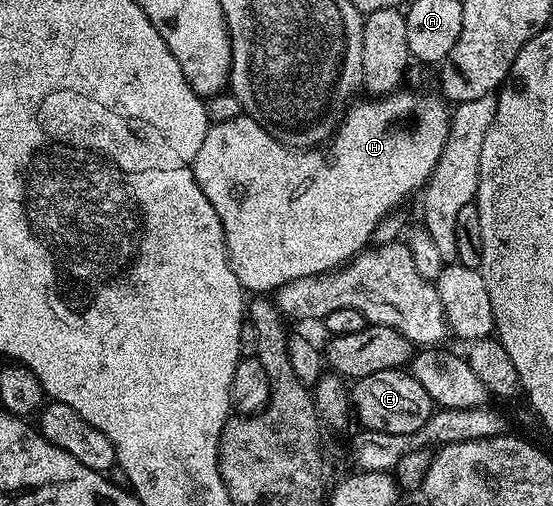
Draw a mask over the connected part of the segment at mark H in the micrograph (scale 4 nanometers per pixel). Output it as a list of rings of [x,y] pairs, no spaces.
[[[360,102],[353,103],[345,115],[334,139],[331,141],[332,153],[323,156],[320,150],[293,150],[280,144],[258,122],[251,120],[249,116],[237,114],[221,124],[213,123],[208,129],[206,138],[198,150],[198,154],[192,163],[192,173],[210,206],[214,206],[214,214],[222,222],[224,231],[224,245],[228,248],[228,264],[234,270],[240,285],[249,293],[268,292],[273,293],[286,282],[294,282],[294,278],[306,278],[314,274],[330,272],[333,268],[339,268],[341,264],[352,259],[358,252],[363,252],[369,247],[372,235],[378,222],[388,212],[397,209],[400,203],[407,198],[411,192],[419,193],[424,185],[428,183],[430,174],[442,154],[442,146],[448,137],[448,121],[450,112],[444,104],[439,108],[363,108]]]

